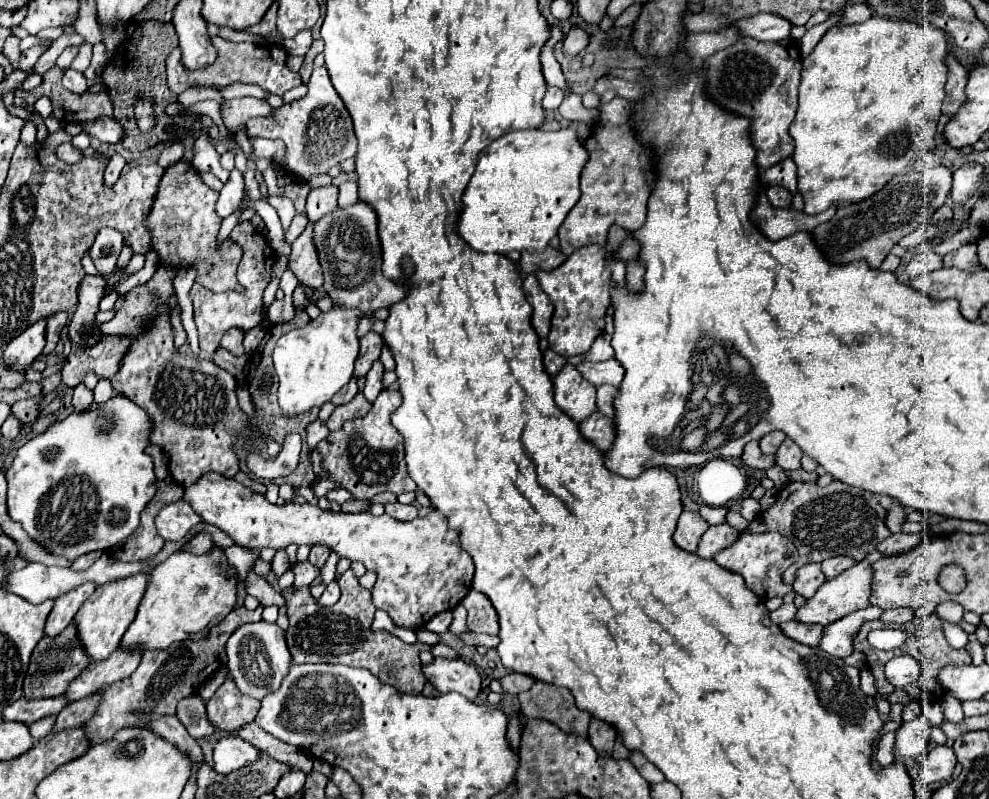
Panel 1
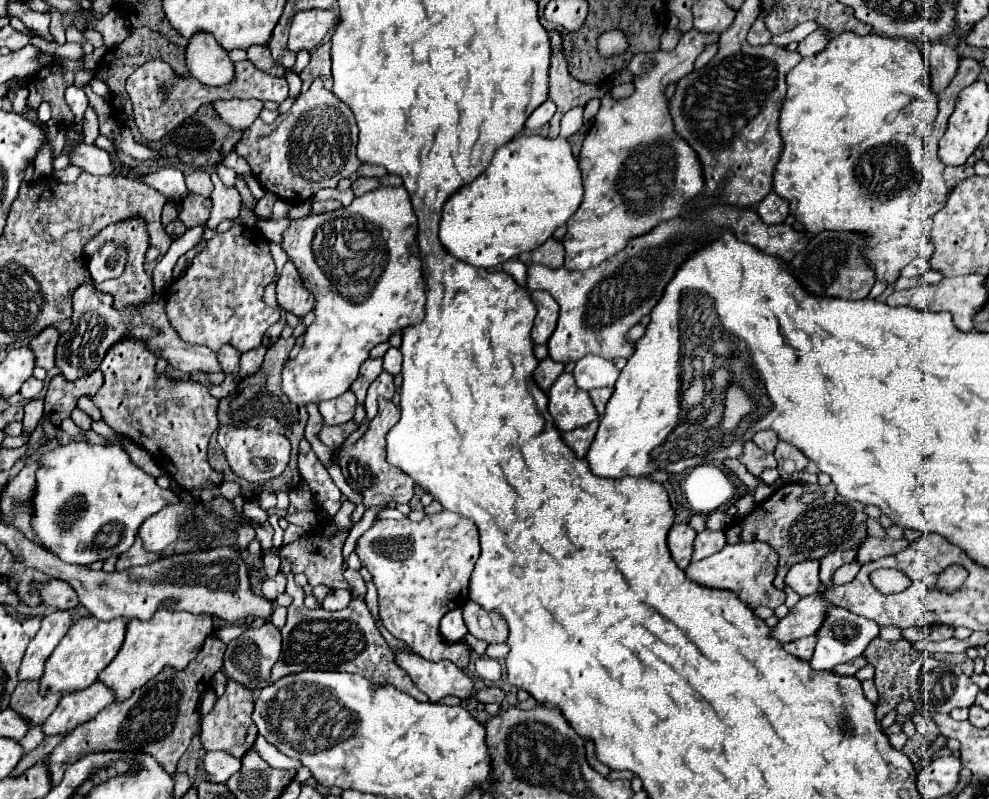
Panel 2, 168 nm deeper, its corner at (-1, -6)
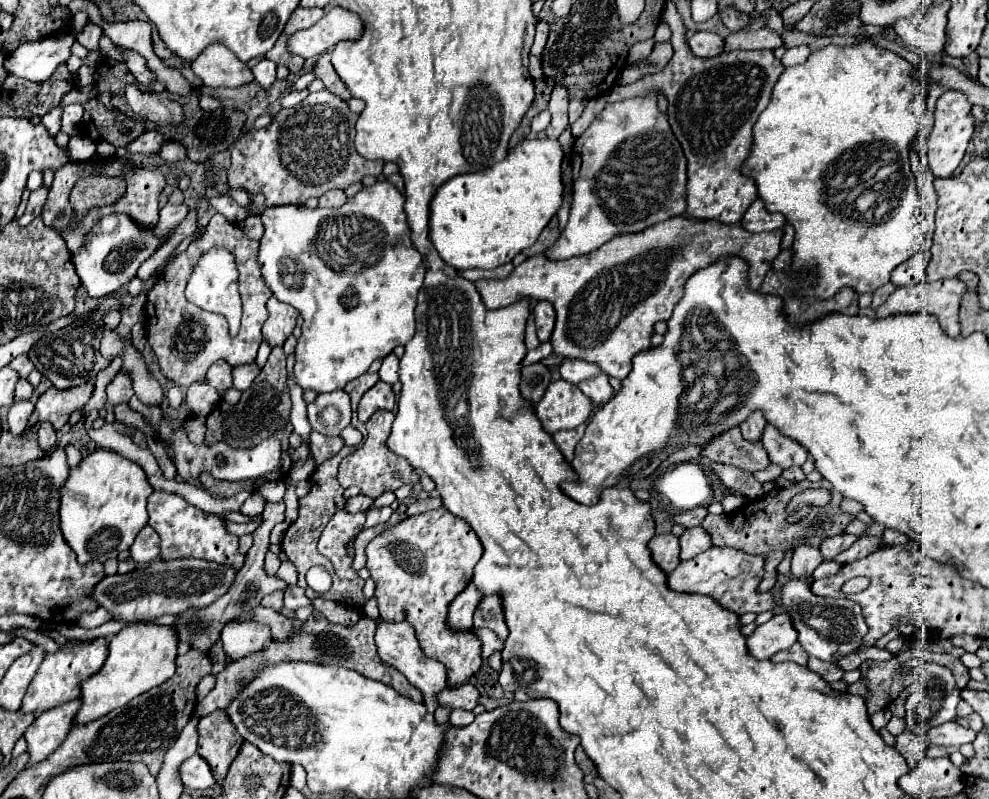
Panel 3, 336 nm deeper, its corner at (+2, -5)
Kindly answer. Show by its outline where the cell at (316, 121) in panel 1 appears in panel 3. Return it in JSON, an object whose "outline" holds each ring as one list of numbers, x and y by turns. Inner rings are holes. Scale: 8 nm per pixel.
{"outline":[[330,91,310,93,308,99,298,103,292,109,280,109,278,115,274,115,272,123,266,129,254,129,248,131,234,143,232,149,232,165,228,169,228,185,230,189,244,189,250,197,250,213,260,215,264,209,256,209,252,199,262,193,266,197,266,207,270,205,302,205,310,197,322,197,330,189,346,189,352,183,362,181,366,175,378,177,382,173,382,161,366,161,360,157,360,153,354,149,354,125,358,115,352,113,340,97,332,95]]}

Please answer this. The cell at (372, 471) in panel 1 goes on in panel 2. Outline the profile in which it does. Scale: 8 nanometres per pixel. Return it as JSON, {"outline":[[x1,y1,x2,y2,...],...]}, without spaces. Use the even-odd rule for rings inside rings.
{"outline":[[381,400,379,412,369,422,369,428,363,434,363,438,359,438,355,444,339,450,339,466,343,470,343,476,345,476,347,484,363,496,365,508,383,506,391,500,395,500,397,504,409,502,415,496,415,482,409,476,405,476,405,472,401,472,399,468,395,468,387,462,387,450,385,450,387,440,385,440,385,436,397,424,399,416,401,416,401,410,391,400]]}

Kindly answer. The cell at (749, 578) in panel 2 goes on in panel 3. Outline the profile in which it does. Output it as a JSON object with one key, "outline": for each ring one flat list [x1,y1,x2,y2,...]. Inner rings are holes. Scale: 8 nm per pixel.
{"outline":[[710,547,708,551,680,561,680,565,668,573,666,585,678,593,702,593,712,597,720,607,744,615,744,613,762,613,774,607,772,593,758,593,756,585,764,573,764,561,756,555,746,555,732,547]]}

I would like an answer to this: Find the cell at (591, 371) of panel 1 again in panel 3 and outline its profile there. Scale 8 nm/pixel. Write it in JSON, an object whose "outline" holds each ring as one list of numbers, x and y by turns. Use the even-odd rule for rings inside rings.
{"outline":[[564,359,562,365,560,365,560,375,564,381,568,383,580,383,584,379,590,379,590,377,596,377,600,371,598,365,594,363,588,363,588,361,578,361,578,359]]}

